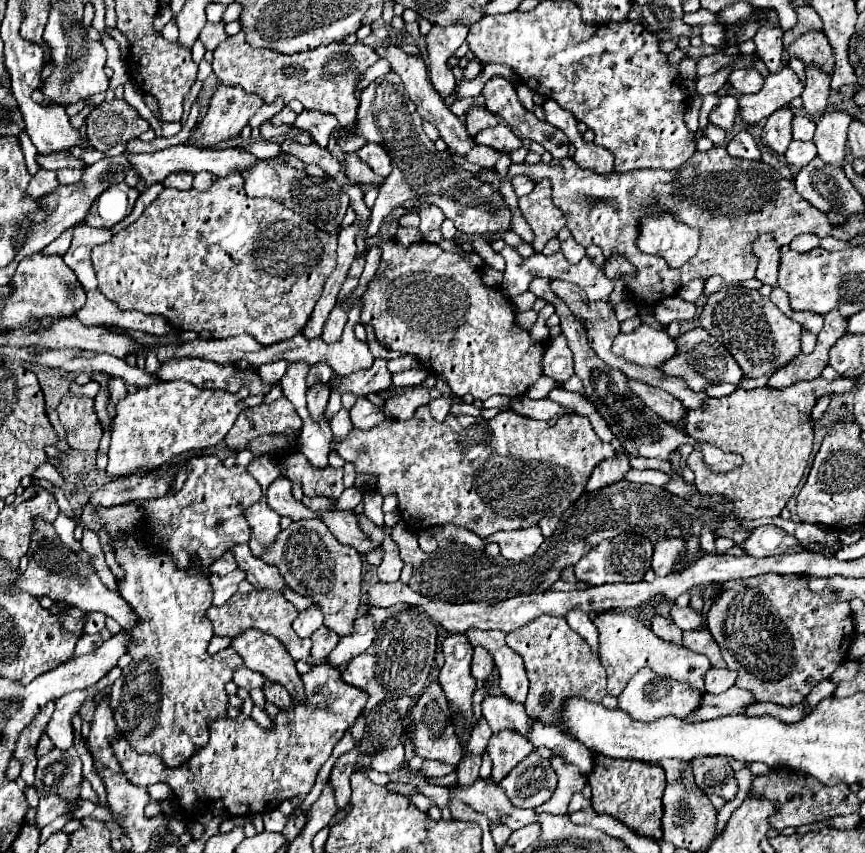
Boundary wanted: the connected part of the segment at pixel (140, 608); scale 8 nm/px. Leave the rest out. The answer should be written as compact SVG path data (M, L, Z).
M83 505L81 513L85 525L93 531L101 527L107 529L111 547L119 565L125 569L125 579L119 581L121 597L135 607L137 615L143 619L143 627L139 631L129 631L133 641L139 645L129 645L129 655L133 657L131 665L123 669L123 675L109 689L109 705L113 709L113 719L121 737L131 745L131 749L139 753L157 753L165 765L183 765L187 763L187 735L191 737L193 751L199 751L209 741L209 723L213 719L221 719L227 715L229 695L225 693L225 683L233 679L233 673L243 667L241 655L235 655L233 647L227 647L215 655L207 653L207 645L211 639L211 623L203 619L203 611L211 607L211 585L207 583L205 573L187 575L177 569L171 557L161 555L159 551L151 551L143 539L139 539L139 523L143 521L143 513L139 505L123 505L115 509L91 507Z

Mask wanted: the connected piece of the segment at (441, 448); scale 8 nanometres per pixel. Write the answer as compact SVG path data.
M419 407L409 421L391 419L367 431L351 429L347 439L331 443L331 449L345 461L351 461L359 473L375 473L379 477L379 493L395 493L399 497L399 513L411 529L423 531L429 525L453 523L481 537L501 529L513 531L533 527L545 517L563 515L585 491L591 471L601 461L615 457L611 443L601 443L589 419L575 413L563 415L551 427L547 427L545 421L525 419L513 411L503 411L493 419L449 415L443 423L437 423L429 407Z

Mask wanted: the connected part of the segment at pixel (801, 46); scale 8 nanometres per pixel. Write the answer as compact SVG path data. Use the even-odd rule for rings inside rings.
M807 31L789 45L789 57L799 57L805 65L815 65L827 75L835 73L835 53L823 31Z

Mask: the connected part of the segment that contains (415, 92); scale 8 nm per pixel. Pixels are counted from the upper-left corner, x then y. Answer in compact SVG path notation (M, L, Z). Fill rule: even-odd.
M383 44L378 46L375 51L379 57L387 59L387 61L391 63L391 71L401 77L409 99L417 105L417 113L419 113L425 121L429 121L433 127L437 127L437 131L441 133L441 139L447 143L447 147L449 147L451 151L455 151L455 153L459 153L459 155L465 155L465 153L473 147L473 143L469 141L469 135L467 135L467 131L465 131L461 119L459 119L457 115L453 115L451 109L447 109L447 107L443 105L441 95L439 95L439 93L433 89L433 85L429 83L425 59L419 57L419 55L409 55L409 53L405 53L405 51L403 51L401 47L397 47L397 45Z

